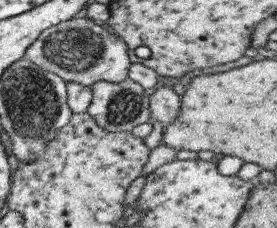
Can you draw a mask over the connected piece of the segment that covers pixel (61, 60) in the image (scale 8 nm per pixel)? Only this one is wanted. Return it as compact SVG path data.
M82 17L68 19L43 30L26 48L23 58L42 70L59 76L64 82L90 87L98 80L118 84L126 79L131 64L127 53L127 44L124 44L119 36L109 34L103 24L97 25L94 21Z

